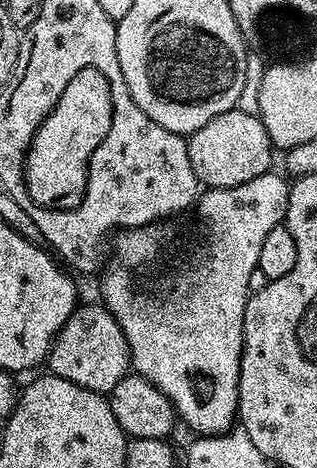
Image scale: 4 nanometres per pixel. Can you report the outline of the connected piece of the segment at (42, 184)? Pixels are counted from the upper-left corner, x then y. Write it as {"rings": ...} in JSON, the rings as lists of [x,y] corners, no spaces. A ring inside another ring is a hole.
{"rings":[[[81,69],[66,85],[49,117],[38,127],[27,151],[26,189],[35,203],[47,208],[73,208],[87,191],[92,153],[108,136],[113,117],[112,89],[99,69]]]}

